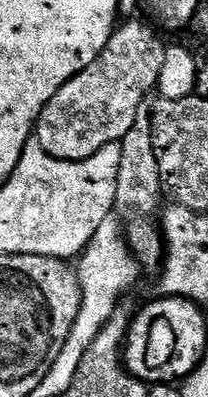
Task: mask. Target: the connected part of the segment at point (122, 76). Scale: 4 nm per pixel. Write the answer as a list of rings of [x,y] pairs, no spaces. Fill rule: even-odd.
[[[145,20],[142,21],[119,24],[98,58],[68,83],[64,83],[64,87],[60,87],[60,91],[56,91],[54,98],[46,104],[38,117],[36,140],[47,155],[61,161],[83,161],[96,155],[100,147],[108,147],[108,143],[121,143],[124,135],[132,131],[136,119],[143,112],[142,104],[146,96],[155,92],[159,66],[167,51],[167,46],[162,45],[161,39],[157,37],[159,34]]]

